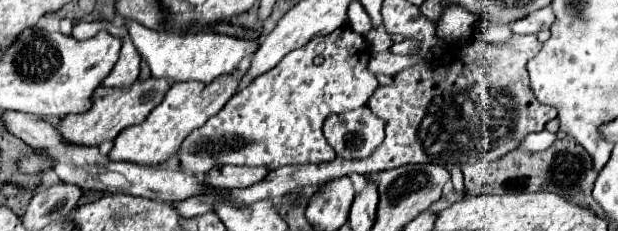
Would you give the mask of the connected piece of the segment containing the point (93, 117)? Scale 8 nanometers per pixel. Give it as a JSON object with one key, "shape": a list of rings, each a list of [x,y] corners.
{"shape":[[[153,77],[147,81],[135,81],[129,89],[109,89],[97,87],[91,95],[91,109],[87,113],[71,113],[59,121],[59,135],[65,143],[71,145],[85,145],[85,147],[99,147],[105,141],[113,141],[119,131],[131,125],[139,125],[147,119],[149,111],[157,107],[169,89],[167,81],[155,81]]]}

